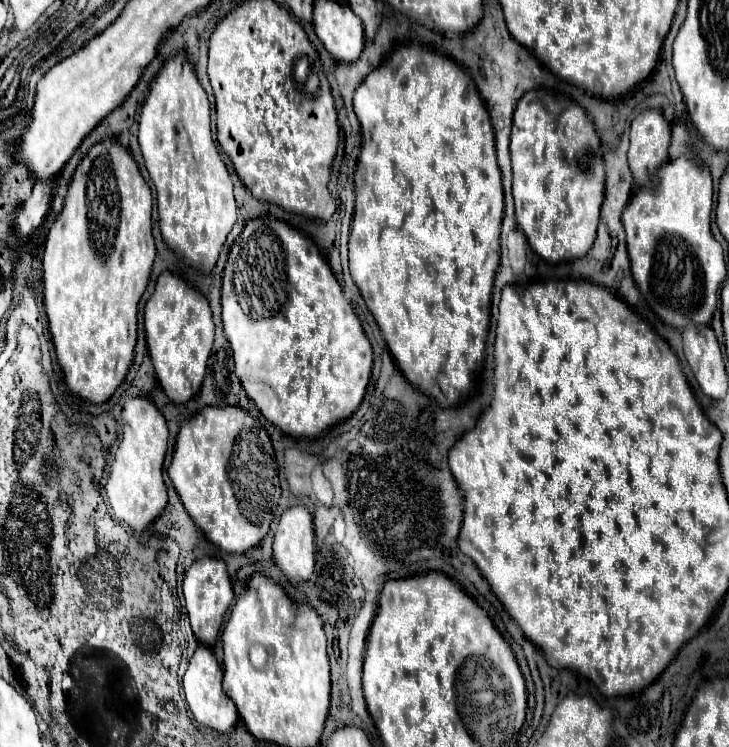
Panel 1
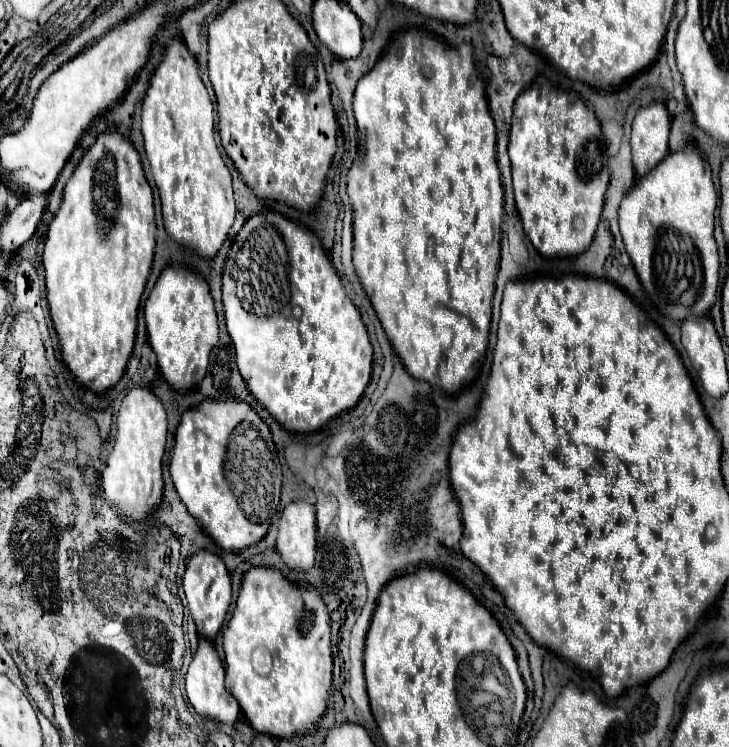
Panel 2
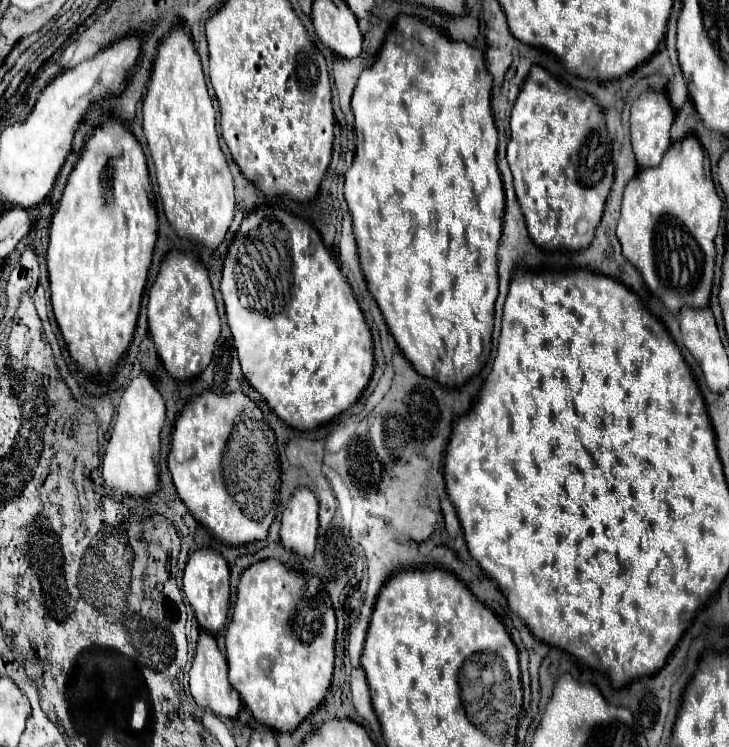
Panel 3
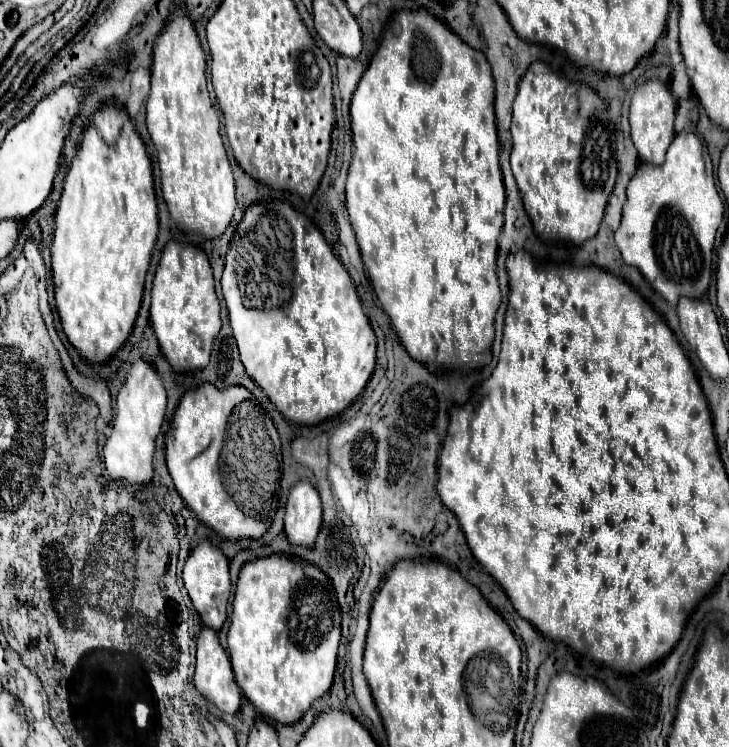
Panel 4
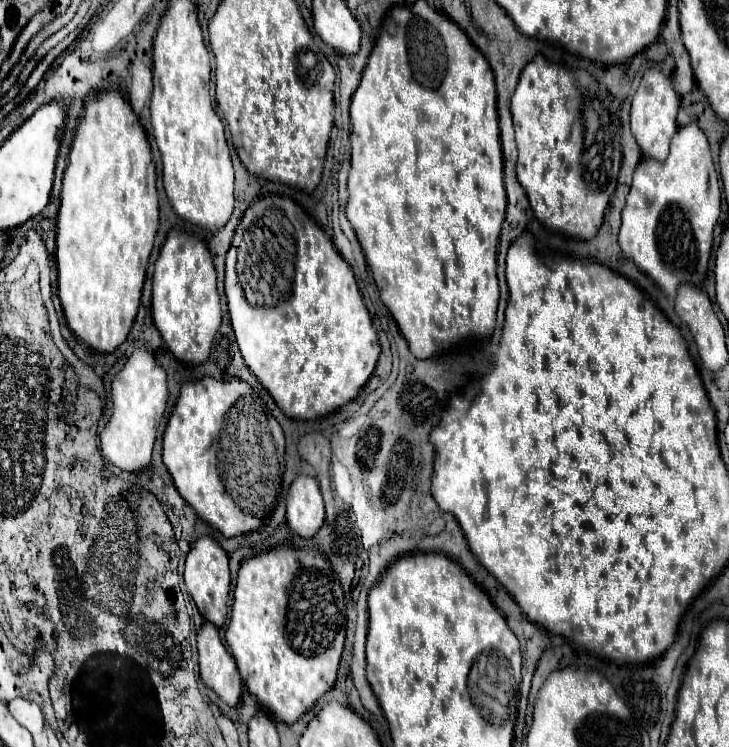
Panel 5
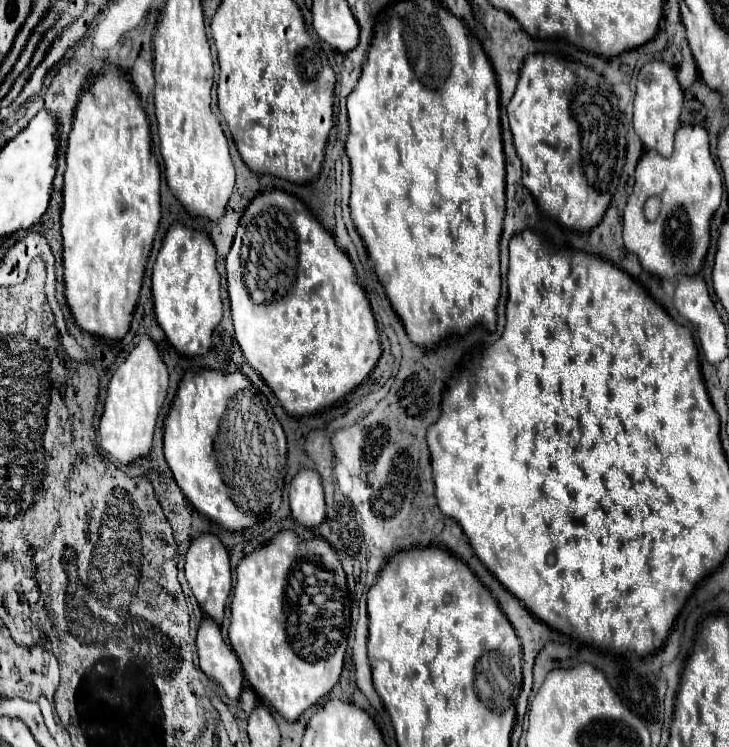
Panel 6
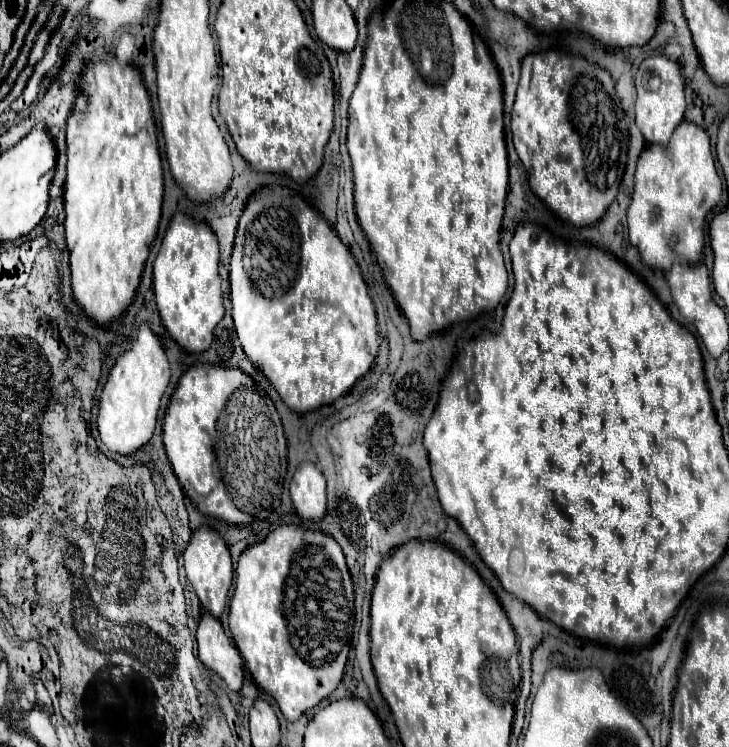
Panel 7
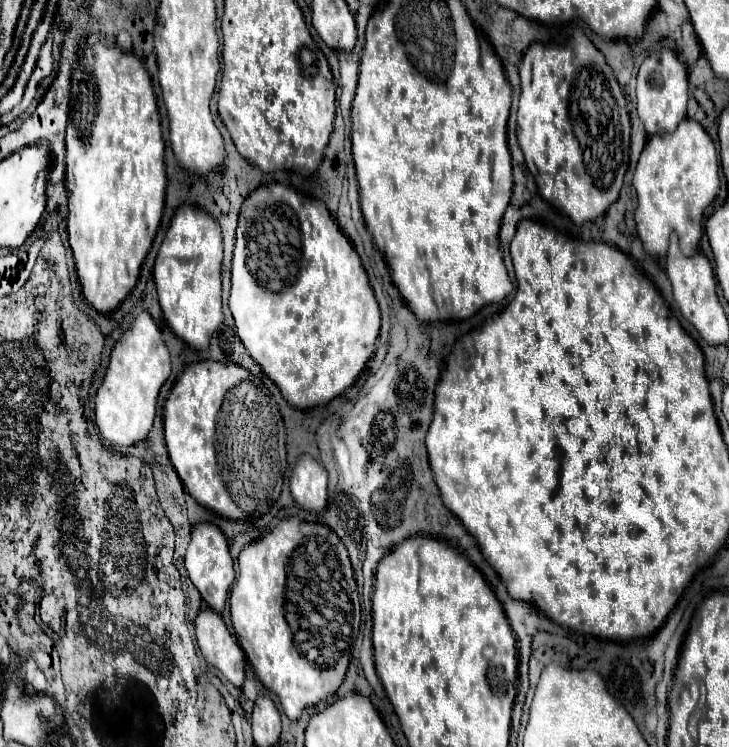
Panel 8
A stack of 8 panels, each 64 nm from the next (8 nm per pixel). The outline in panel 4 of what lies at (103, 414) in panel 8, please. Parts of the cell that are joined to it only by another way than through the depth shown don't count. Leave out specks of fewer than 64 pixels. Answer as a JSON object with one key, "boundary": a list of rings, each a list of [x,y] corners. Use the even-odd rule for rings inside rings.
{"boundary":[[[144,360],[134,362],[124,386],[118,392],[112,432],[106,438],[102,450],[104,468],[112,480],[122,480],[132,486],[142,486],[152,482],[154,476],[152,458],[156,448],[156,436],[164,422],[164,414],[166,414],[166,390],[162,386],[162,378],[158,376],[152,364]]]}

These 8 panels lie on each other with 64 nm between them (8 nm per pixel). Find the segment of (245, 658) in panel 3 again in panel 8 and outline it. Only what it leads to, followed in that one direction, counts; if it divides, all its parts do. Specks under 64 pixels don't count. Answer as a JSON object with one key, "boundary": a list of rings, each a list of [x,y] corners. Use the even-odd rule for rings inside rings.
{"boundary":[[[286,518],[266,538],[248,544],[240,552],[240,556],[238,556],[238,568],[240,568],[238,582],[236,582],[236,586],[232,588],[232,594],[230,594],[230,618],[232,618],[232,628],[234,628],[234,634],[236,634],[236,640],[240,644],[240,648],[244,650],[248,662],[252,664],[256,676],[264,684],[264,688],[268,688],[270,692],[278,694],[280,704],[284,708],[284,714],[290,720],[298,720],[304,708],[316,706],[320,700],[332,696],[340,688],[340,684],[344,680],[344,674],[346,674],[346,668],[348,668],[352,646],[354,646],[354,642],[358,638],[358,628],[360,628],[360,600],[358,600],[358,592],[356,592],[356,580],[354,580],[350,558],[348,558],[348,550],[340,542],[340,538],[334,532],[330,532],[330,528],[326,528],[322,524],[302,522],[298,518]]]}

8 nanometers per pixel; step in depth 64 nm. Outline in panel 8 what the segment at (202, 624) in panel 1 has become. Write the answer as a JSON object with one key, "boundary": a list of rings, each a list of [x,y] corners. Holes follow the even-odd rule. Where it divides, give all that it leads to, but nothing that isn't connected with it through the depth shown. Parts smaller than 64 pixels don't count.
{"boundary":[[[208,522],[194,526],[192,540],[190,540],[186,556],[184,556],[184,564],[186,564],[186,570],[188,570],[188,578],[198,588],[206,606],[220,614],[224,610],[230,586],[234,582],[234,568],[232,568],[232,558],[230,558],[230,552],[228,552],[228,540],[218,530],[218,526],[208,524]]]}

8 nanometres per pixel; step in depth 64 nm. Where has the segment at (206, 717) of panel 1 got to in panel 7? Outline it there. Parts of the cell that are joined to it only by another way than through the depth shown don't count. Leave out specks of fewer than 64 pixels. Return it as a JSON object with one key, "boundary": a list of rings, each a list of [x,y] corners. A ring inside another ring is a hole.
{"boundary":[[[204,612],[198,622],[196,642],[198,658],[202,660],[202,664],[208,670],[216,672],[232,692],[240,692],[244,682],[244,662],[226,636],[220,620]]]}

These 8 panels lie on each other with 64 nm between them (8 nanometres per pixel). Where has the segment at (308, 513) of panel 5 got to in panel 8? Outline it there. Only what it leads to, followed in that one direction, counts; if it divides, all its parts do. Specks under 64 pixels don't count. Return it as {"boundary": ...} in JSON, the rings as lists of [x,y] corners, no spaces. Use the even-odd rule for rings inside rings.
{"boundary":[[[300,456],[290,478],[290,492],[302,510],[318,514],[326,508],[326,484],[324,466],[312,456]]]}

